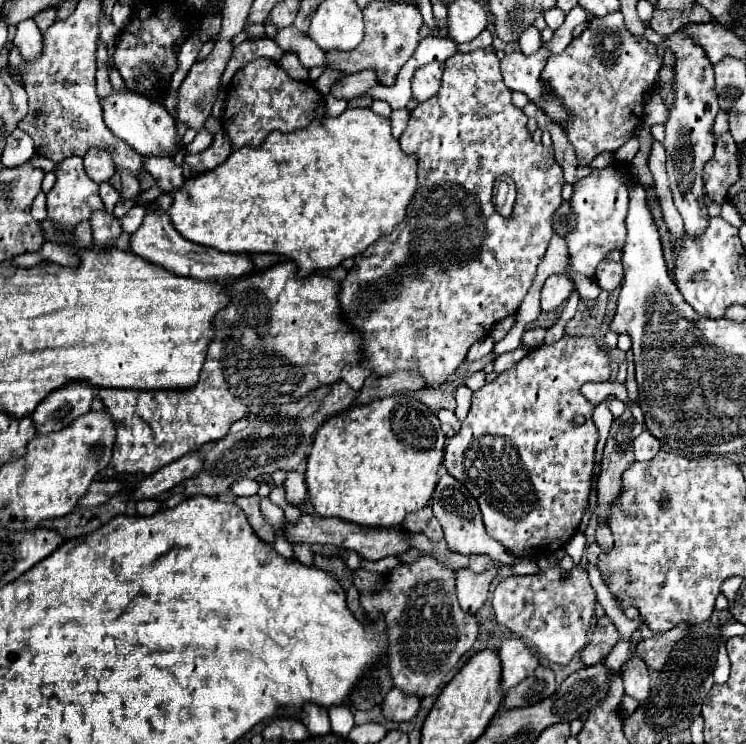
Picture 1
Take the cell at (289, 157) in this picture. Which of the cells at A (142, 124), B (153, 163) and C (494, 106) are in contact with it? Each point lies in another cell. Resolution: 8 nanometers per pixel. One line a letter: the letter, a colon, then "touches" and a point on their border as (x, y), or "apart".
A: apart
B: touches (179, 188)
C: touches (408, 204)

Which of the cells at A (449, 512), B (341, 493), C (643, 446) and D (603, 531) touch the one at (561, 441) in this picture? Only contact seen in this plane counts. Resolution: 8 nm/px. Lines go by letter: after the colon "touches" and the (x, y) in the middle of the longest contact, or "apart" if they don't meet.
A: touches (480, 512)
B: touches (444, 453)
C: apart
D: apart

